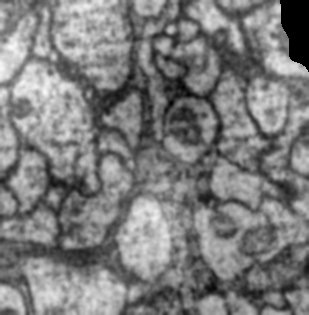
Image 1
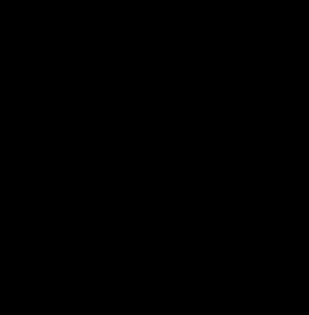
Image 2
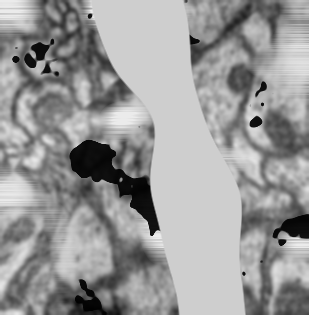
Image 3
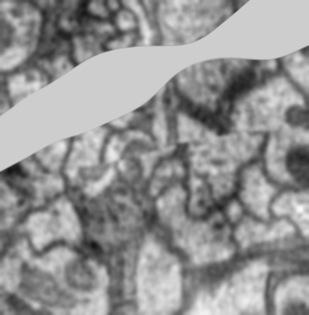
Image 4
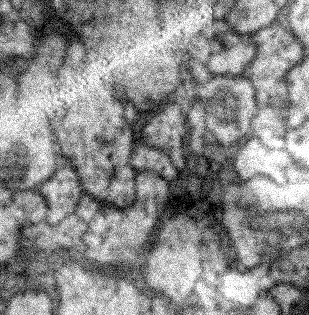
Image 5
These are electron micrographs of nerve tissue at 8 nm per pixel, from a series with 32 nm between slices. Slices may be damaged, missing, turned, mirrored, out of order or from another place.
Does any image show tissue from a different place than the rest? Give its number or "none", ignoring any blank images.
none

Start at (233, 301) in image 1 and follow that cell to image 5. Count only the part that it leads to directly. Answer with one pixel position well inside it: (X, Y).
(267, 312)

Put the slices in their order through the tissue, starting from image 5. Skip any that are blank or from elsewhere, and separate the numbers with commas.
5, 3, 4, 1

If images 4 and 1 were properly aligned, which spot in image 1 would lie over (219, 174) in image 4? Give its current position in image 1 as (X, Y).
(64, 158)

